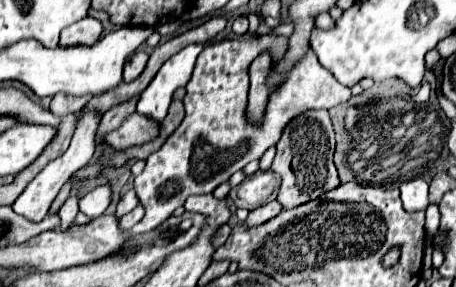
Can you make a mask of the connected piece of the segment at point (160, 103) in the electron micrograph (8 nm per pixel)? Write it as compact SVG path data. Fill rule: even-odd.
M190 44L182 48L176 56L168 58L154 76L154 80L148 84L148 88L140 94L136 110L162 122L172 102L174 90L188 84L196 66L196 58L200 56L202 50L204 50L202 44Z

